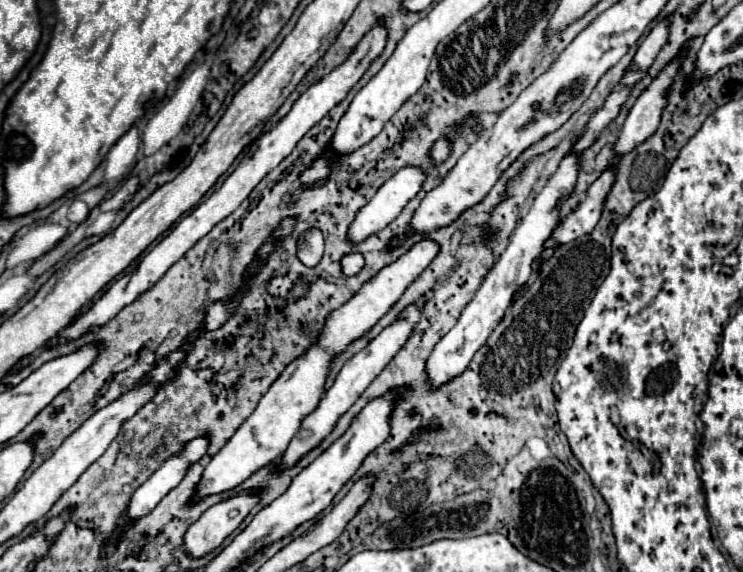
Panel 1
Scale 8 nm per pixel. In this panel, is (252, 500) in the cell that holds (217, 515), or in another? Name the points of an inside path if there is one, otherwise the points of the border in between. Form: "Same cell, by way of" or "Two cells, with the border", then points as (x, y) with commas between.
Same cell, by way of (224, 509)

